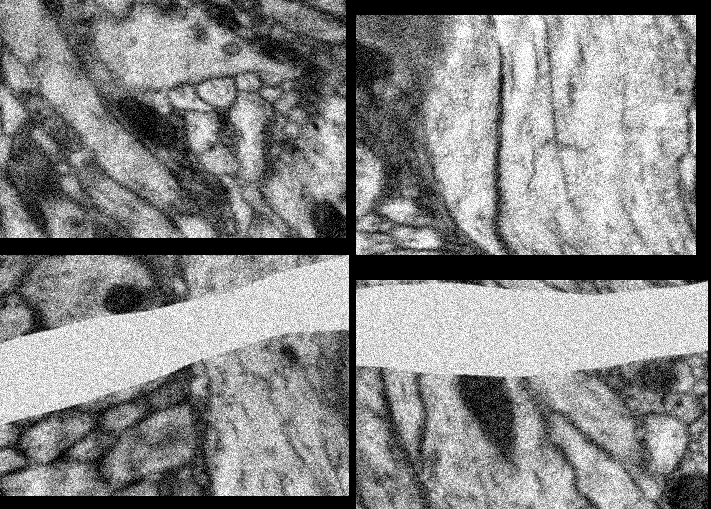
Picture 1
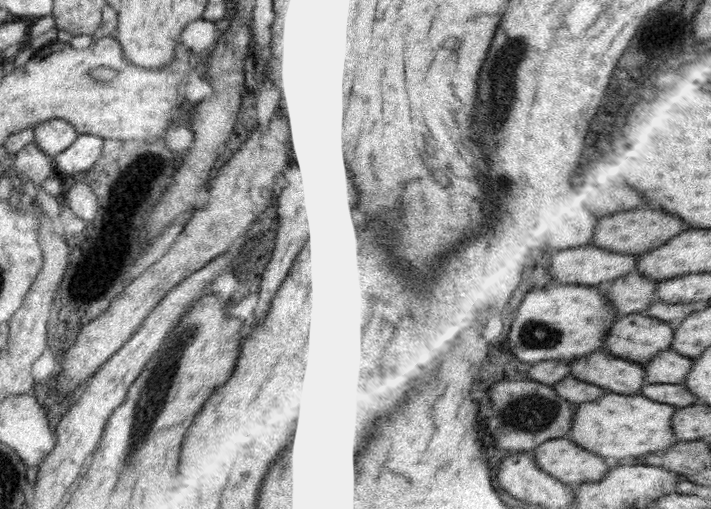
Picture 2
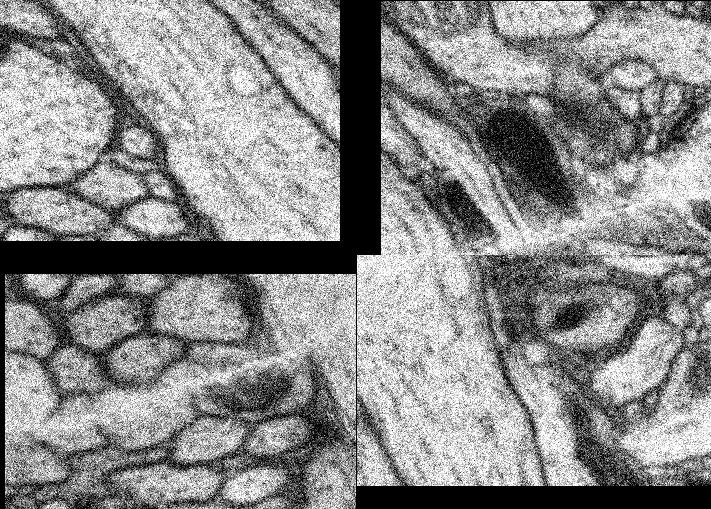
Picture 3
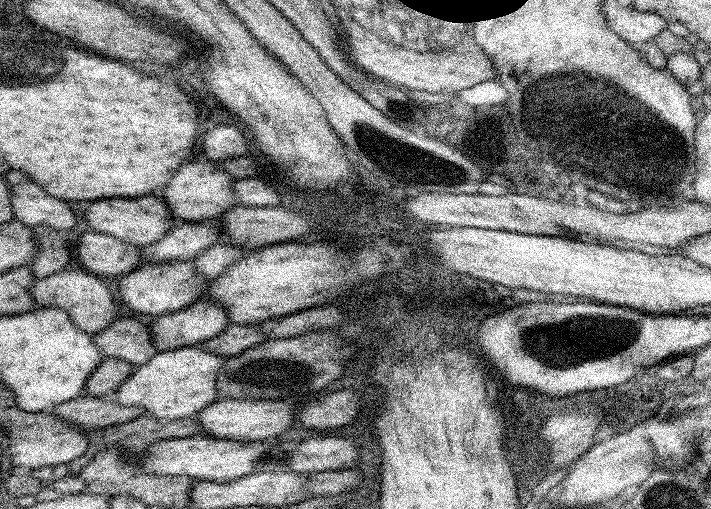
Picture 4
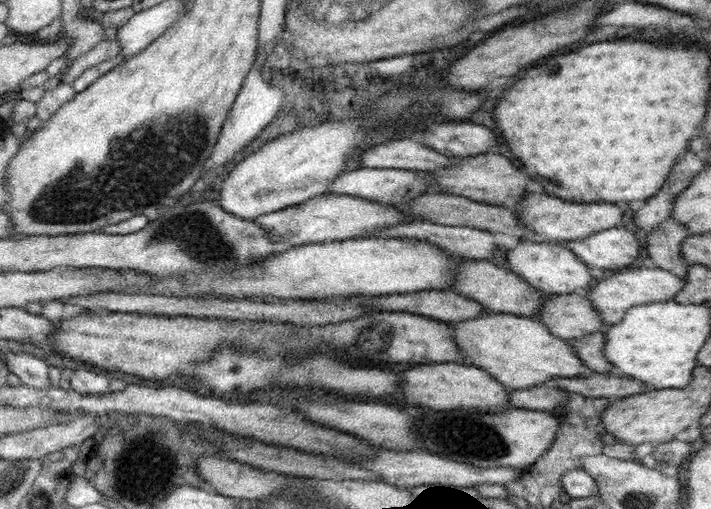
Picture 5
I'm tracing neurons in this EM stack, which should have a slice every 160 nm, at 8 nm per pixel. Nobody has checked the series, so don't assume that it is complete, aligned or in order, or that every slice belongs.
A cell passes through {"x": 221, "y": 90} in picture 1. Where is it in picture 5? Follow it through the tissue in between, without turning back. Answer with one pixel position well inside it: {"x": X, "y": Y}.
{"x": 145, "y": 27}

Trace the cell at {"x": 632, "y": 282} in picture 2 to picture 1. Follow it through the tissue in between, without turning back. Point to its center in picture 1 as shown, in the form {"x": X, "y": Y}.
{"x": 15, "y": 264}

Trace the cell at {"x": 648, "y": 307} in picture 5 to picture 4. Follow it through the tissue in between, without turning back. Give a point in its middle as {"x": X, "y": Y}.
{"x": 37, "y": 355}

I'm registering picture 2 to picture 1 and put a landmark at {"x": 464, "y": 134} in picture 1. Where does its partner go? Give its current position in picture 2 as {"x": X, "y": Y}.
{"x": 544, "y": 100}

